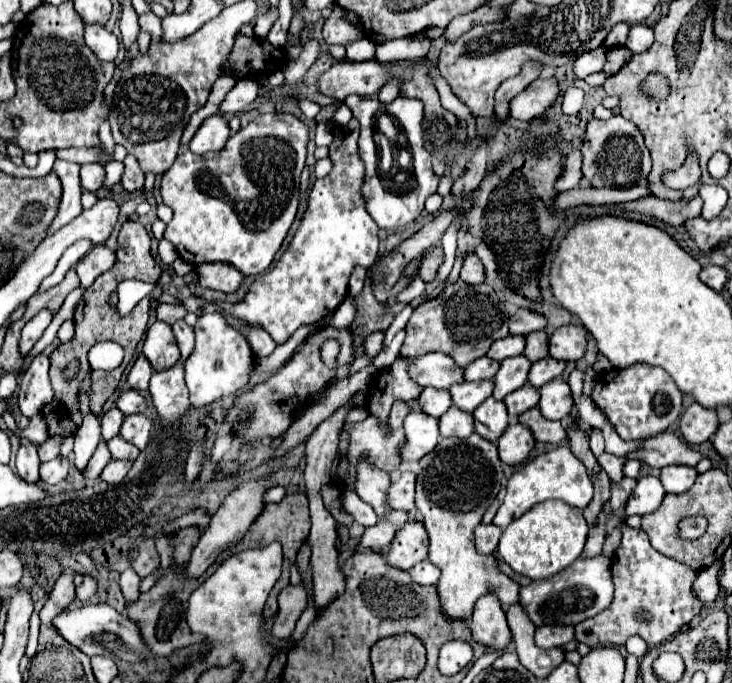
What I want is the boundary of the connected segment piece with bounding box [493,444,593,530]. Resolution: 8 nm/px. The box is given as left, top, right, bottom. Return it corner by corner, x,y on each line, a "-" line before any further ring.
559,446
557,450
549,452
549,454
541,454
537,456
533,462
529,462
523,470
515,472
509,478
507,484
507,496
505,502
501,504
501,508
497,510
493,524
499,526
501,530
505,530
509,526
511,520
523,516
529,508
533,508
539,502
545,502
549,498
557,498
563,500
565,504
573,506
573,508
585,508
589,504
589,500
593,498
593,486
591,480
585,472
585,466
571,454
569,446

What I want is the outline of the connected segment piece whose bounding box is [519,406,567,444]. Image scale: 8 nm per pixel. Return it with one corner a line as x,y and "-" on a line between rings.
531,408
527,412
523,412
519,416
519,422
529,426
531,434
535,436
535,440
539,442
549,442
549,444
559,444
565,440
565,428
561,422
553,422
553,420
547,420
541,416
539,408

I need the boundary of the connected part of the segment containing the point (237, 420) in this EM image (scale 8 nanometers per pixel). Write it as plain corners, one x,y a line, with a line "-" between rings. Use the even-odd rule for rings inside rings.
327,326
319,334
309,336
305,340
305,344
293,354
293,358
279,372
275,372
267,382
257,384
255,388
251,388
251,390
243,392
239,398
235,398
235,406
229,410
225,420
231,422
233,432
239,434
243,438
243,442
251,444
251,442
261,440
263,436
275,438
275,436
283,434
289,428
291,416
295,416
299,404
303,402
303,406
307,406
309,392
321,390
325,380
331,380
335,376
335,370
327,368
321,362
321,350
319,350
321,342
331,340
331,338
335,338
341,344
341,350
339,350
339,356
337,356
337,366
353,362
353,350
351,350
353,338
351,338
351,332
349,330
335,330
335,328

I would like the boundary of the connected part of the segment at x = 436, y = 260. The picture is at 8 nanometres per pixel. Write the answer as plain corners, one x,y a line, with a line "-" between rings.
435,246
435,248
427,250
423,260
419,262
419,278
423,282
431,282
435,278
437,268
441,266
441,262
443,262
443,248
441,246

